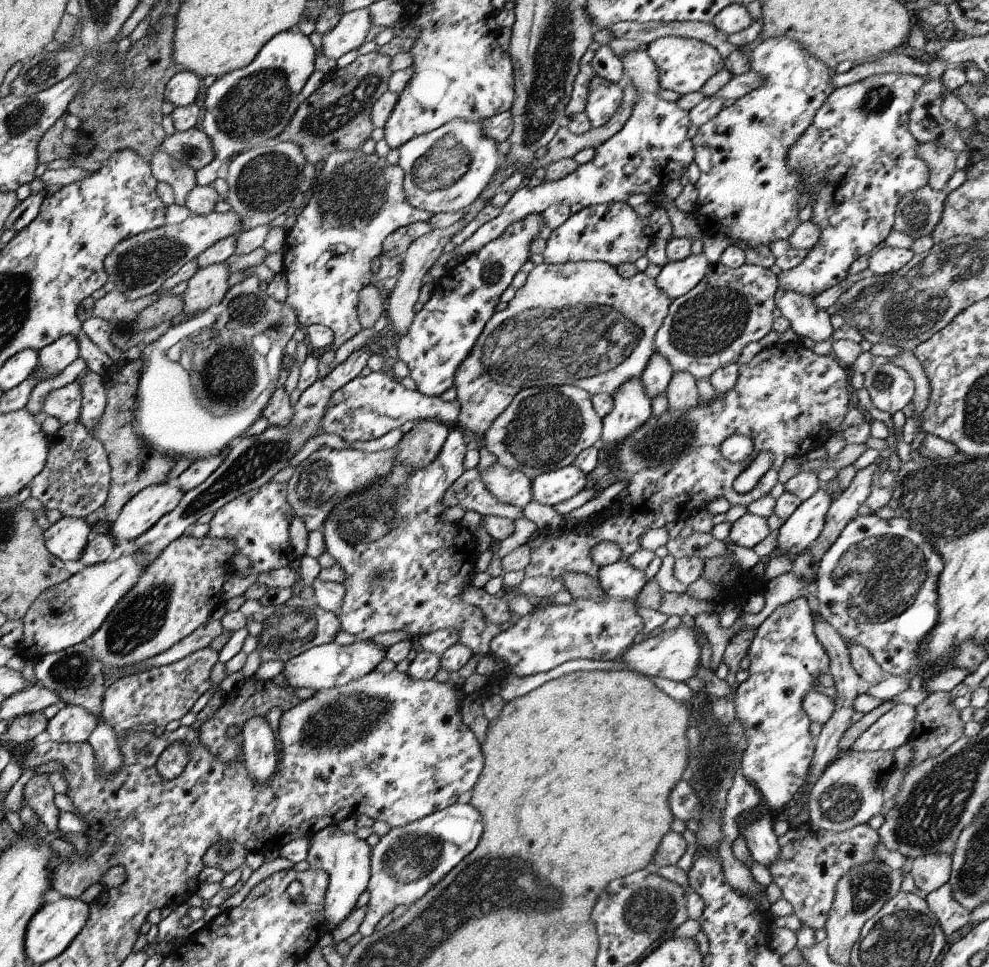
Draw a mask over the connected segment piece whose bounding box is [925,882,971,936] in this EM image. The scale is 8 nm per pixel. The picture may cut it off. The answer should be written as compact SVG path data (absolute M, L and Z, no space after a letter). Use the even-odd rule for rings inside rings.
M949 882L928 893L925 901L938 919L940 930L945 936L950 936L952 932L960 930L964 924L971 922L970 910L952 896Z

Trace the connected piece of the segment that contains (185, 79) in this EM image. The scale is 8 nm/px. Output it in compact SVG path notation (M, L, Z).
M176 70L165 86L163 92L165 101L173 104L175 108L194 103L200 90L201 79L193 72Z

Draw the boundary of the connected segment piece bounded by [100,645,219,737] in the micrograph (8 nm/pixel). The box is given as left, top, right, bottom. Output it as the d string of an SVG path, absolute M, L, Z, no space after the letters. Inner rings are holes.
M210 647L196 650L169 665L154 667L120 677L110 684L100 711L101 720L113 727L117 736L146 731L153 733L158 726L180 720L190 712L194 702L210 688L210 670L218 662L218 653Z

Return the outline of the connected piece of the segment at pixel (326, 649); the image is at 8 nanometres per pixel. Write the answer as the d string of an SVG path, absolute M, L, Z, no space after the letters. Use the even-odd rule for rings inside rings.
M373 639L354 641L348 646L336 642L324 643L313 646L298 656L291 657L285 662L282 674L286 677L288 687L299 689L302 687L313 688L315 691L330 687L339 687L372 673L376 666L386 656L386 647L374 642Z

